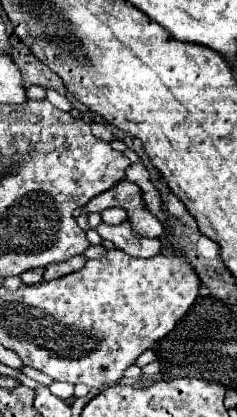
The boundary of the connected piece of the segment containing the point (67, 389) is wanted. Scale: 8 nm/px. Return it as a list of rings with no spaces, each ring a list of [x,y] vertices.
[[[55,381],[55,383],[49,385],[49,391],[51,391],[55,397],[63,399],[63,401],[73,397],[73,385],[71,385],[71,383],[59,383],[59,381]]]

